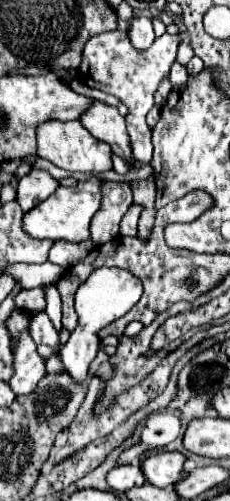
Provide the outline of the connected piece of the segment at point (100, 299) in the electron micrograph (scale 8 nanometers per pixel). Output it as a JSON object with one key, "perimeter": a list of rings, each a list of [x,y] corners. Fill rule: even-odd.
{"perimeter":[[[97,267],[87,277],[87,281],[77,289],[75,311],[79,315],[79,323],[71,331],[69,341],[61,349],[61,361],[75,381],[83,381],[89,373],[89,363],[95,359],[101,345],[99,331],[109,323],[113,323],[115,319],[123,317],[139,301],[141,293],[143,293],[141,281],[133,273],[119,267]]]}

